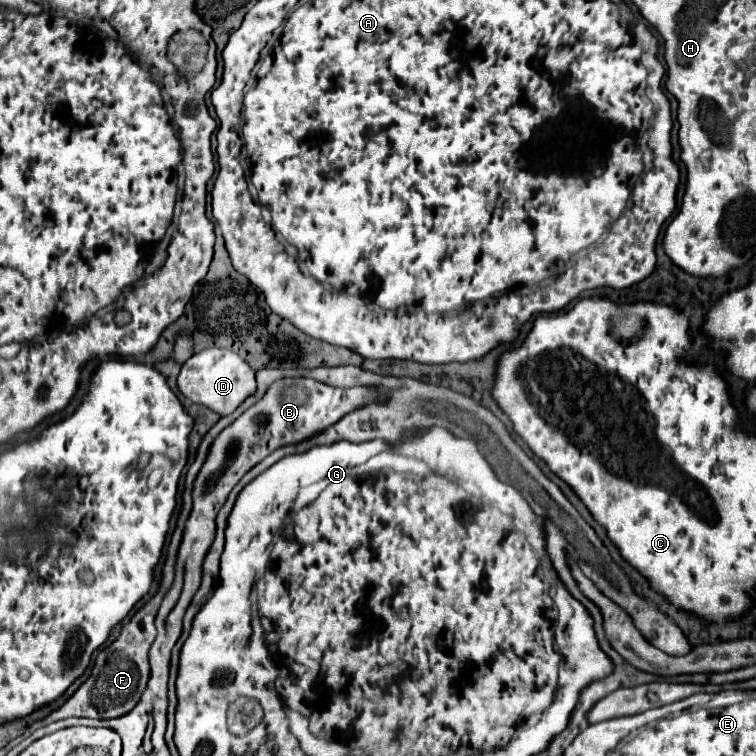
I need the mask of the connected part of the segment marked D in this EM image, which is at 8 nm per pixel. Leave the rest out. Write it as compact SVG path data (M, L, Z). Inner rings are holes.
M209 348L193 354L183 366L177 378L179 392L195 404L203 404L209 410L217 412L219 416L227 416L239 408L239 404L255 394L255 372L235 354L221 348Z

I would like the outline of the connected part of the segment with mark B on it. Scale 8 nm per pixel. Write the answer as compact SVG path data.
M283 378L269 386L267 394L243 412L229 428L225 428L219 438L213 442L209 456L195 478L193 486L193 512L185 526L185 534L207 534L207 530L215 532L215 516L219 508L225 504L233 486L263 458L267 458L273 450L303 442L323 428L339 422L347 412L355 408L363 408L379 400L377 388L333 388L323 382L311 378Z

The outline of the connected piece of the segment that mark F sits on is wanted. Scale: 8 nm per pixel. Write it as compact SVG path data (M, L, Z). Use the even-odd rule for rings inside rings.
M163 580L161 590L121 628L121 634L97 654L95 666L91 670L89 680L55 712L51 712L45 720L37 722L35 726L47 726L55 720L61 718L71 718L71 716L85 716L85 718L99 718L99 720L111 720L125 716L135 708L135 704L141 700L141 694L147 688L147 680L151 676L149 670L149 648L157 636L155 628L155 616L161 606L161 600L167 590L167 580Z

